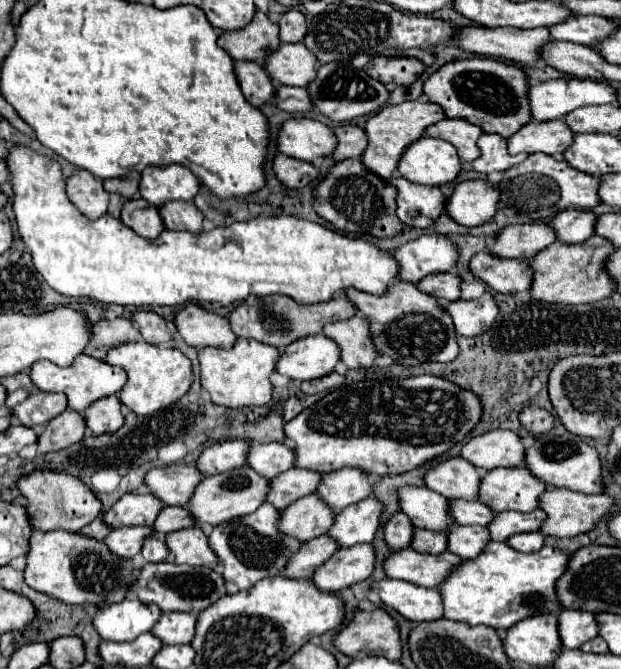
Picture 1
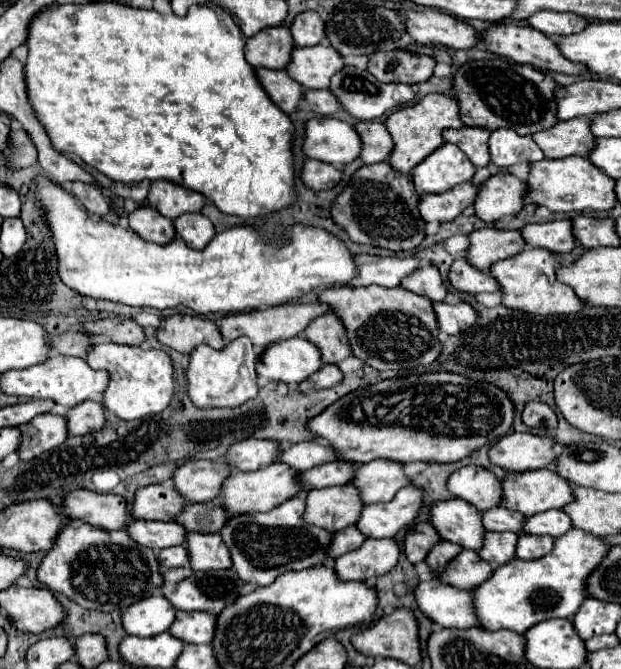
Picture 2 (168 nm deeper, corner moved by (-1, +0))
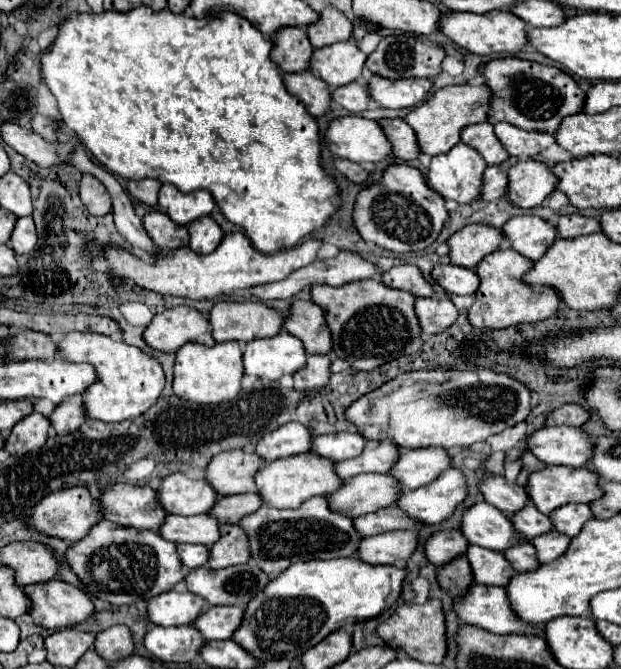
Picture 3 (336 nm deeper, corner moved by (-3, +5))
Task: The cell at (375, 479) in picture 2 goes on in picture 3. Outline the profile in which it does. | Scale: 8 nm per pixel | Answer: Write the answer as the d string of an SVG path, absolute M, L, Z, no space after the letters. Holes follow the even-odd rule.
M443 448L403 450L389 474L397 480L399 490L413 490L435 480L451 466L451 456Z

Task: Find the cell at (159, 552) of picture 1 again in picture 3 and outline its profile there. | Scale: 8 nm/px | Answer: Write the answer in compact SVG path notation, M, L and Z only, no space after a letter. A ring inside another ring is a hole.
M177 544L177 554L181 558L181 564L191 570L197 566L203 566L209 558L209 548L203 544Z

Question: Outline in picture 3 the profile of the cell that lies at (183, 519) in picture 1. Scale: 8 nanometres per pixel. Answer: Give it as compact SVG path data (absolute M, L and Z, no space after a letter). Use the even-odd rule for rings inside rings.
M237 494L237 496L223 496L217 500L217 506L209 514L213 514L219 524L237 524L245 514L253 514L263 506L257 494Z

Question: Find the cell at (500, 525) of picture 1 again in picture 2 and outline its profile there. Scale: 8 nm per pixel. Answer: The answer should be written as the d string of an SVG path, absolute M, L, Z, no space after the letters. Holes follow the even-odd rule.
M551 509L533 517L527 517L527 531L523 533L533 533L533 535L551 535L551 537L561 537L571 529L571 519L563 509Z

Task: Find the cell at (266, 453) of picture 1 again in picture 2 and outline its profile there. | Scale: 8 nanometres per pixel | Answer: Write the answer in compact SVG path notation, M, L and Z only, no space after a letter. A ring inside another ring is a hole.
M305 441L305 443L295 443L289 449L283 449L279 453L279 461L287 463L295 471L303 473L307 469L313 469L317 465L335 461L335 449L329 445L323 445L321 441Z

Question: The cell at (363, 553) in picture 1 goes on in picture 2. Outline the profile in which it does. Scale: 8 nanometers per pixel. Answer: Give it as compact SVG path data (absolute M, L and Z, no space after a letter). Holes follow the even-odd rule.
M369 537L363 547L335 559L335 571L345 581L369 581L389 573L399 561L401 549L395 539Z

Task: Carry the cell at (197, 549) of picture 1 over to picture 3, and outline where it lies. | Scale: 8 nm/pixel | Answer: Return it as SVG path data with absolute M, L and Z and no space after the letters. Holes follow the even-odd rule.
M235 524L221 526L221 538L209 548L209 568L227 568L249 560L249 544L245 532Z

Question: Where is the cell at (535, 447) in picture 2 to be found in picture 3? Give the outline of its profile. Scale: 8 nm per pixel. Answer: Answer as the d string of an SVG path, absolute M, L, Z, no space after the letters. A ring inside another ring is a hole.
M543 426L527 438L527 450L541 462L563 466L585 466L591 458L593 442L581 428Z

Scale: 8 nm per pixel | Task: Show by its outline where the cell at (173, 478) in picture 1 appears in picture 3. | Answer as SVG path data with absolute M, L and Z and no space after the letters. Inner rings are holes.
M229 450L213 456L205 468L205 480L215 488L219 496L255 492L253 476L261 466L261 458L255 452Z

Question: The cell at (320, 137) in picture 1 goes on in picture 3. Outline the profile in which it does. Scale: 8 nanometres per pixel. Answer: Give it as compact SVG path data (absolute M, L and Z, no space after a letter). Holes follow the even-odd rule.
M341 116L329 122L325 144L337 158L351 162L379 162L391 158L391 144L381 126L361 116Z

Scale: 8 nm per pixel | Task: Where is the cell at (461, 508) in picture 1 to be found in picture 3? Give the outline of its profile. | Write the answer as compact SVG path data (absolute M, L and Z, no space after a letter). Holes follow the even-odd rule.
M529 502L529 506L525 506L525 510L519 510L517 514L511 514L511 522L513 526L517 526L517 530L521 530L521 534L525 534L525 538L535 538L543 532L553 530L549 516L541 514L533 502Z

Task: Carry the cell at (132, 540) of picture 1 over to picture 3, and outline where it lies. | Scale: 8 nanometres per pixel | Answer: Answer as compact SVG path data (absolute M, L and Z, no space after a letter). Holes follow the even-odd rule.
M209 514L167 516L159 534L169 542L191 542L211 546L219 538L219 524Z

